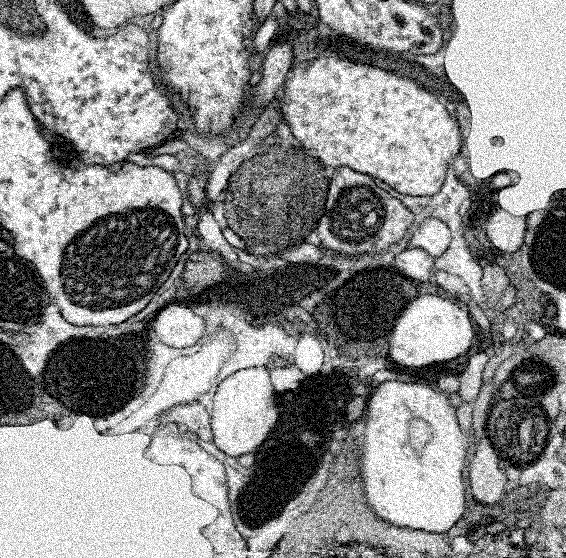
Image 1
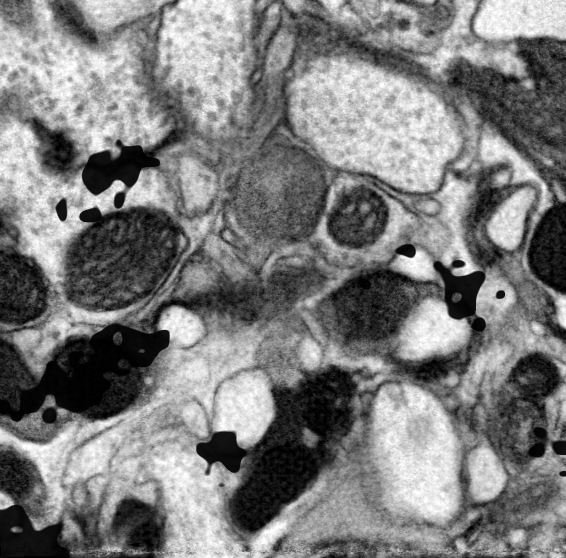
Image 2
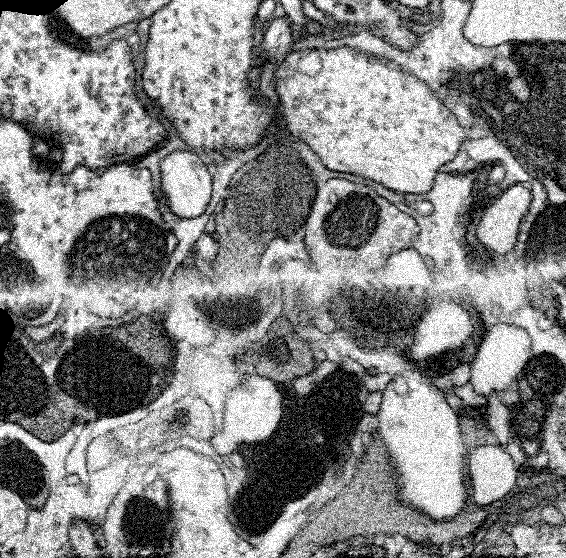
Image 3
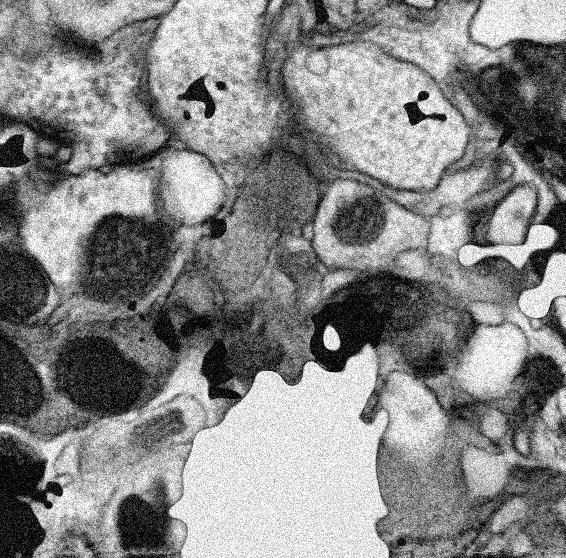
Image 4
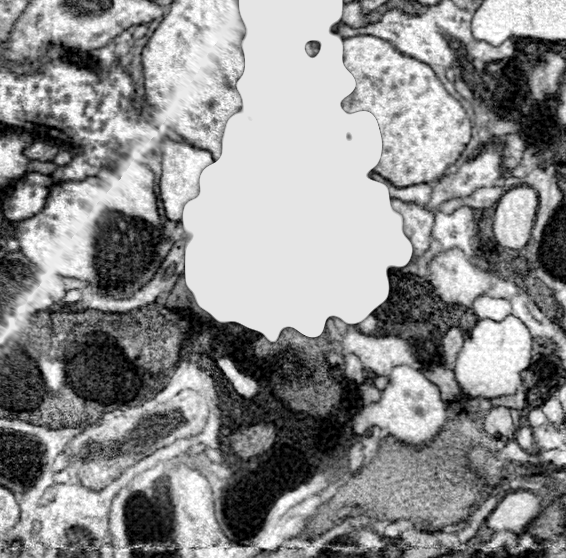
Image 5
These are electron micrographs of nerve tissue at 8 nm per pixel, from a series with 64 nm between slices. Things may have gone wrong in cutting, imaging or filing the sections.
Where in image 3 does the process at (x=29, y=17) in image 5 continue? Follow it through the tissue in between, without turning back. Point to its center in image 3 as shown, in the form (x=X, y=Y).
(x=90, y=13)

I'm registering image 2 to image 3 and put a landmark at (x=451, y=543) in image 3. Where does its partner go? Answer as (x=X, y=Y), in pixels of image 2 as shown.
(x=444, y=544)

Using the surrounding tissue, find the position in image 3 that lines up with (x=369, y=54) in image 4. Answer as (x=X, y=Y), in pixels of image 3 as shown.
(x=362, y=55)

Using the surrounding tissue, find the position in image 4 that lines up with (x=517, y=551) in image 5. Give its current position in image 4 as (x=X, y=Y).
(x=514, y=556)

